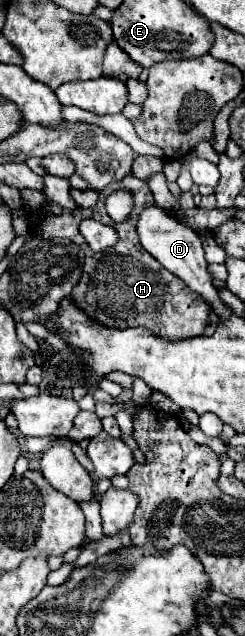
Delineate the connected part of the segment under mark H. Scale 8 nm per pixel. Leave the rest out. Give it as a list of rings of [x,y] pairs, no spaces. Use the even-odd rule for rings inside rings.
[[[128,173],[120,183],[110,183],[106,187],[106,191],[116,191],[118,187],[132,189],[134,203],[136,203],[130,219],[124,223],[110,221],[106,207],[104,207],[104,197],[100,195],[100,203],[96,203],[96,207],[92,211],[76,209],[76,211],[64,211],[58,217],[46,215],[46,217],[40,217],[40,223],[36,225],[38,235],[42,235],[42,237],[66,237],[66,239],[78,243],[80,249],[86,253],[84,275],[72,291],[76,305],[84,313],[88,313],[92,319],[96,319],[98,323],[108,325],[108,327],[122,329],[122,327],[140,327],[142,325],[142,327],[152,329],[158,337],[164,337],[170,341],[176,341],[176,339],[180,341],[180,339],[202,335],[206,325],[208,325],[208,313],[210,313],[208,303],[202,301],[200,295],[188,289],[185,283],[175,275],[171,275],[168,281],[168,269],[164,269],[152,255],[148,255],[148,251],[142,249],[138,239],[128,239],[128,229],[130,231],[136,229],[136,219],[142,211],[142,205],[154,205],[152,193],[150,193],[146,181],[140,181],[138,177]],[[88,217],[94,217],[100,223],[116,229],[118,241],[114,247],[104,249],[100,253],[94,253],[88,247],[86,239],[78,231],[80,221],[88,219]],[[92,287],[104,287],[104,299],[112,299],[112,303],[84,303],[84,295],[96,295],[96,291],[92,291]],[[76,295],[80,295],[80,299],[76,299]]]

